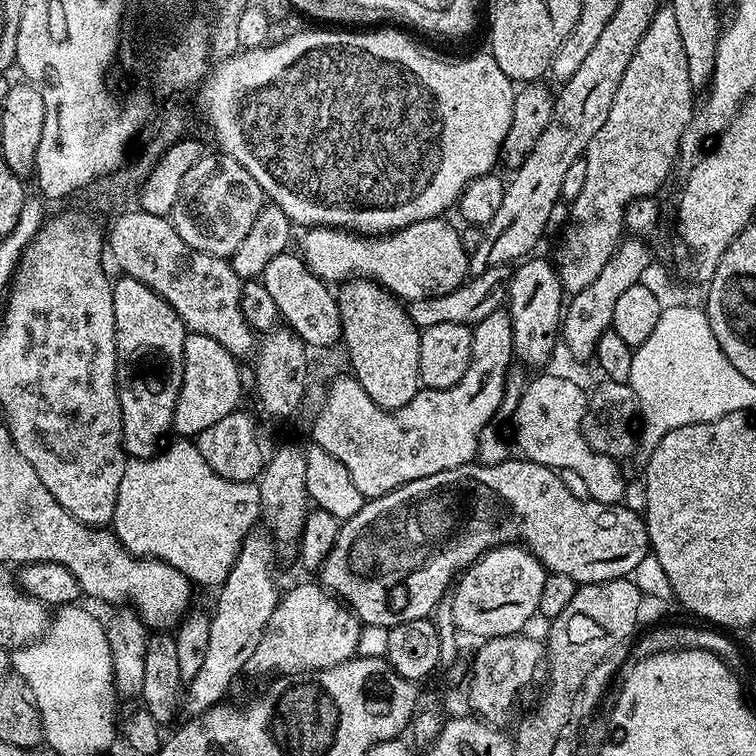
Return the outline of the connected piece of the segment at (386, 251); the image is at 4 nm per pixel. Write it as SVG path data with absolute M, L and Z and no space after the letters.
M437 218L423 220L406 226L400 232L389 232L378 236L365 236L350 232L342 228L322 228L312 226L307 229L304 236L304 250L302 257L310 270L325 282L343 282L353 274L360 278L375 280L384 285L393 296L404 302L411 302L418 298L430 298L431 296L445 296L447 292L453 292L465 283L469 275L469 253L462 246L460 233L454 227L447 224L447 219Z

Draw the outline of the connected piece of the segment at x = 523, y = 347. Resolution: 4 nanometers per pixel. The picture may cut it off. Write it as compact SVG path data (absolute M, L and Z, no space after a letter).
M528 258L515 265L512 281L508 284L506 311L512 318L514 330L515 359L529 364L536 370L543 369L543 364L551 358L558 348L558 337L562 332L562 317L566 307L566 293L560 275L557 274L553 261Z

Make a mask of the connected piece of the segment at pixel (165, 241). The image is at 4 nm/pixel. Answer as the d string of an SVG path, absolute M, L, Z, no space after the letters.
M133 210L133 212L124 212L112 224L112 229L106 232L106 248L116 259L116 264L121 269L123 275L133 276L135 280L150 286L152 290L164 299L173 310L182 318L185 329L188 332L197 332L206 334L214 338L230 354L237 358L243 356L251 357L258 348L258 336L251 324L244 316L244 311L240 309L240 275L232 269L231 263L225 257L206 254L202 250L194 250L194 246L189 246L174 230L171 219L163 216L155 216L149 212Z

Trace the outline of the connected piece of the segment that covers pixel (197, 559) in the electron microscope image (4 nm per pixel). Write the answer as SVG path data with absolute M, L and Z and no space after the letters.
M176 438L173 441L168 449L165 447L154 456L132 458L125 463L110 528L133 556L165 560L197 585L219 586L234 566L242 542L261 519L260 485L251 480L222 478L222 474L210 468L191 439Z

